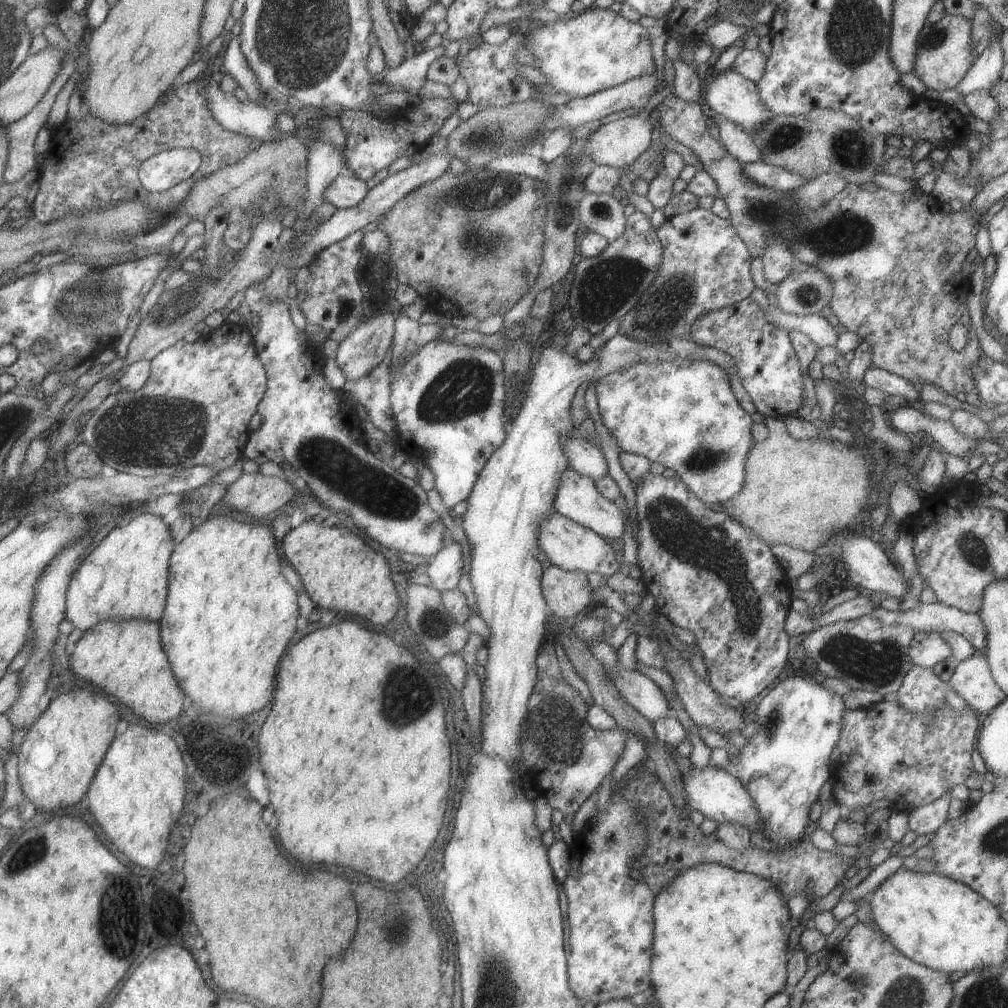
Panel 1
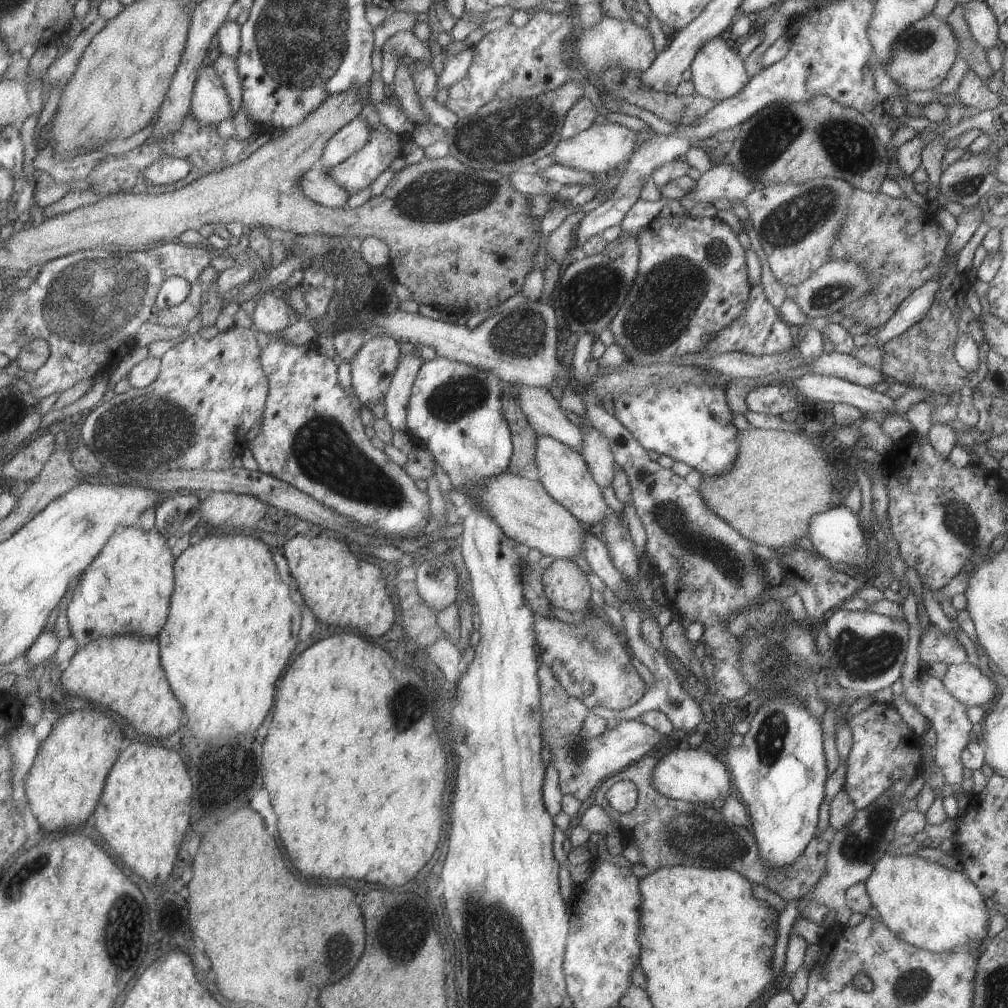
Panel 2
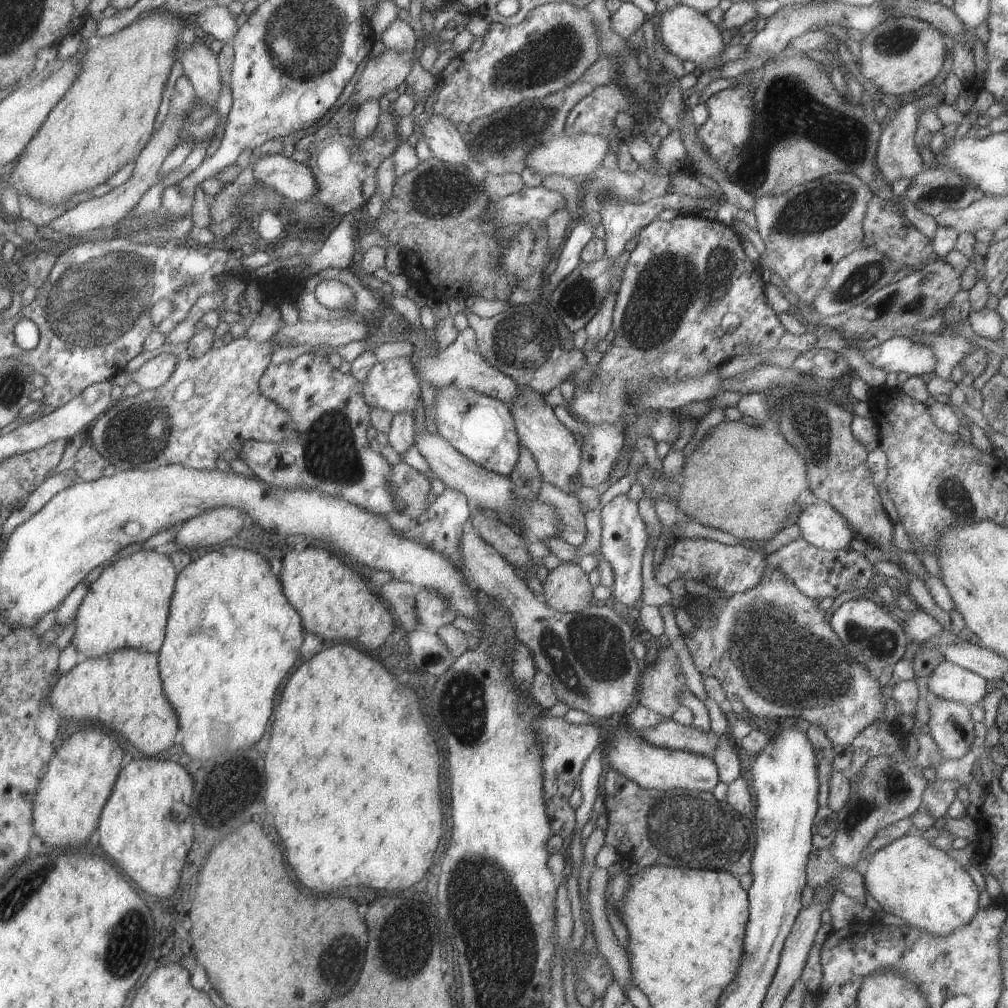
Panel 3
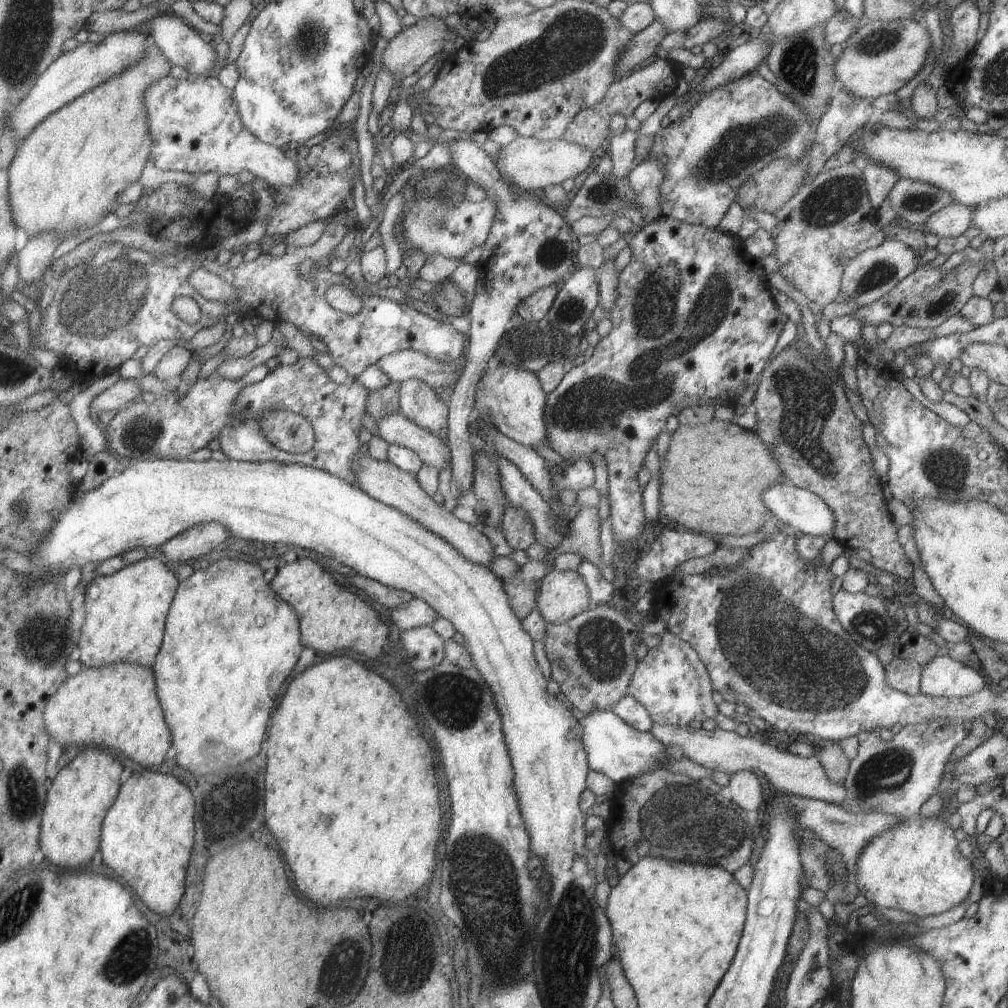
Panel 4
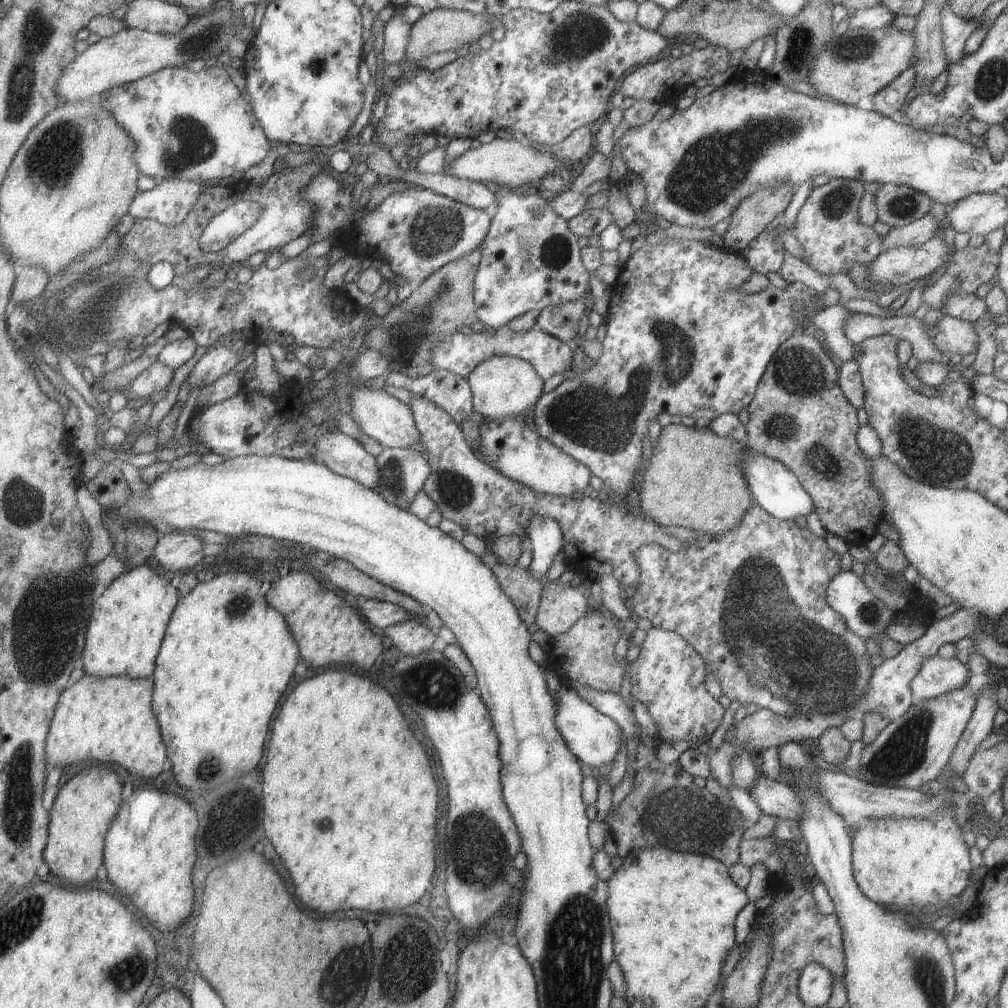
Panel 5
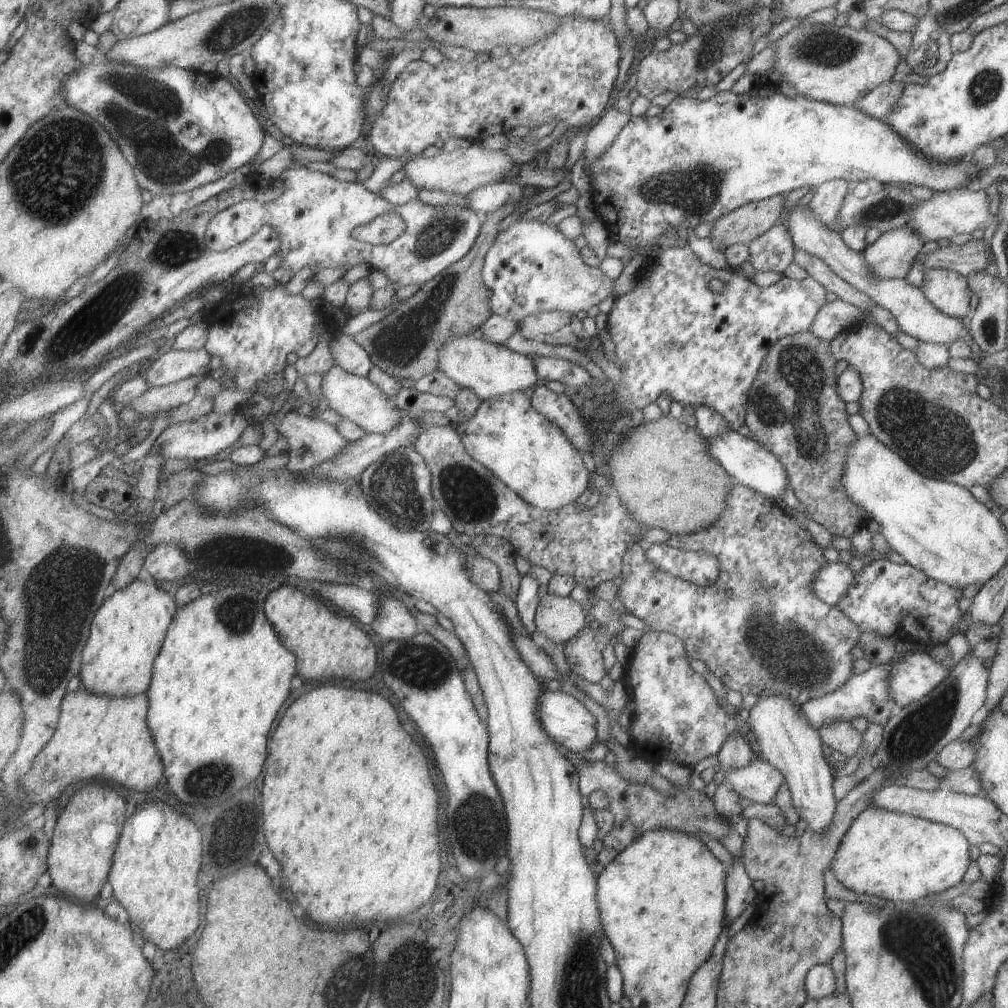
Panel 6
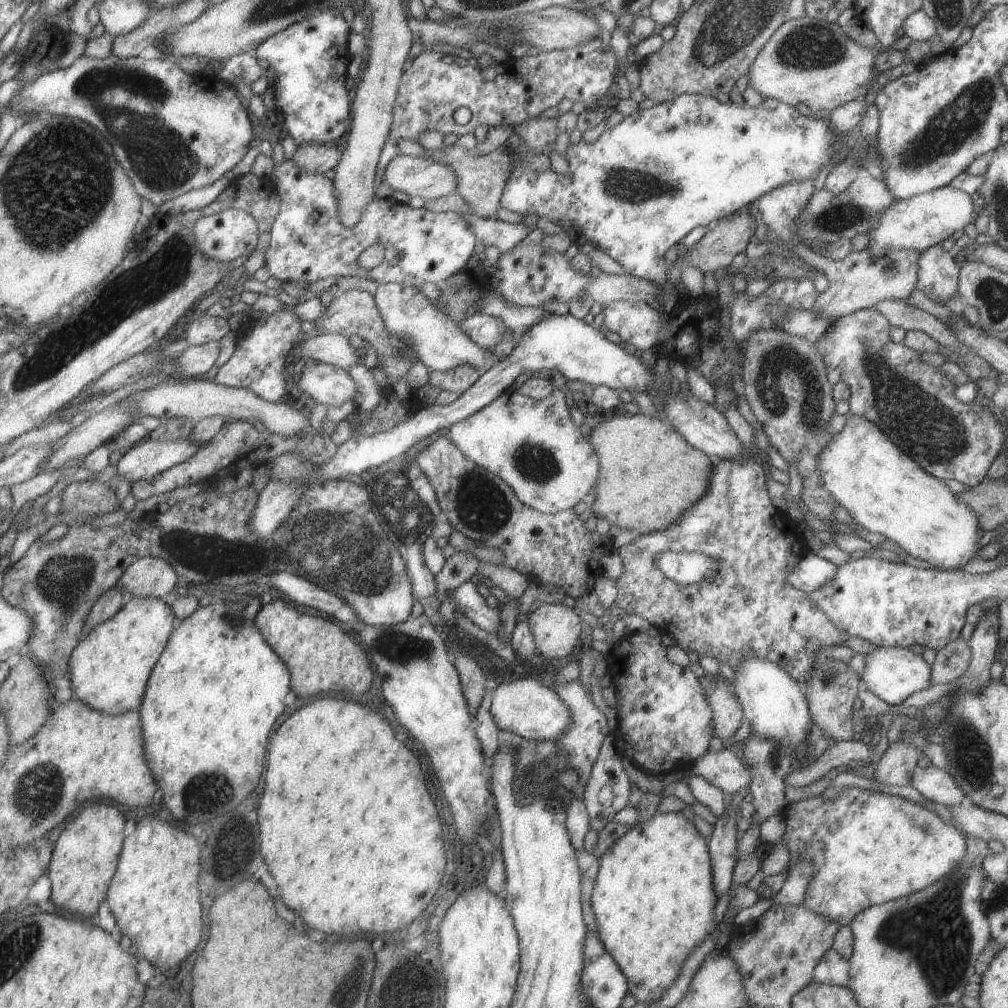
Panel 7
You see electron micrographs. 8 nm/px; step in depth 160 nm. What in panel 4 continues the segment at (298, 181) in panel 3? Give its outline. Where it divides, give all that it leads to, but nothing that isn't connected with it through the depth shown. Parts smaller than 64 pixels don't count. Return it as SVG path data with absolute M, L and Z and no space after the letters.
M189 74L186 79L175 78L175 76L166 76L164 79L153 83L151 87L148 88L146 95L144 96L144 103L147 108L147 114L149 117L150 132L154 140L154 147L152 148L151 159L155 161L155 164L164 171L179 171L179 172L189 172L195 176L203 172L215 172L218 175L227 174L239 174L241 170L249 170L257 178L263 178L267 182L268 187L288 187L299 179L299 168L297 168L297 161L295 159L285 158L283 152L279 148L274 147L270 144L265 144L261 142L249 129L246 129L241 122L241 113L239 112L239 105L234 97L234 90L229 90L221 84L221 80L216 76L203 76L196 74Z

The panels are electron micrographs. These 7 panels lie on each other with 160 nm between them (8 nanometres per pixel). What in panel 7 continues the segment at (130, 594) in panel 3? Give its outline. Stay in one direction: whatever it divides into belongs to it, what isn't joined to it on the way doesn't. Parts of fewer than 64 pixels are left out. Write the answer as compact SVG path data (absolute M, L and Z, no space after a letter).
M129 597L125 606L113 618L97 624L73 652L70 664L72 671L69 672L68 680L73 695L89 704L91 708L97 708L99 712L107 712L111 716L140 709L157 661L165 652L171 635L180 624L181 620L172 606L167 606L161 598Z

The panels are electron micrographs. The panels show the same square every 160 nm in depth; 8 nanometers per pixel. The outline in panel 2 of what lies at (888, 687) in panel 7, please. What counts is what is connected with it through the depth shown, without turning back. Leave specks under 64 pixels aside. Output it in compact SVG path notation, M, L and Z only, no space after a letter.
M968 662L948 665L940 681L947 692L966 707L977 705L988 708L995 700L995 686Z

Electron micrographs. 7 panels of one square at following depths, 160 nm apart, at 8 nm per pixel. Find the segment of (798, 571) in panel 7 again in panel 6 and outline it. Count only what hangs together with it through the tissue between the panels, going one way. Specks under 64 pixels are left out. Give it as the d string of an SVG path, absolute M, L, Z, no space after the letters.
M837 561L835 563L825 562L817 576L813 576L811 592L829 606L836 606L836 602L845 596L849 582L853 580L853 572L848 566Z

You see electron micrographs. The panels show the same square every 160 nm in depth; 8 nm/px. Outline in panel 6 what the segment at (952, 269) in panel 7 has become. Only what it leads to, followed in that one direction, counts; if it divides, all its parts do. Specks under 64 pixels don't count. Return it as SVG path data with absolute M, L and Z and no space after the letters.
M926 270L919 281L923 296L934 308L954 319L971 316L969 301L972 293L965 277L947 270Z

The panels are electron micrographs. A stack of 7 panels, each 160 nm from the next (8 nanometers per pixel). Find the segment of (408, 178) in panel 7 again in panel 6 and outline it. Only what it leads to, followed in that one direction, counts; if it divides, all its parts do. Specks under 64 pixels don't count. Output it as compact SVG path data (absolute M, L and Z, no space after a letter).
M472 142L469 148L463 147L453 152L442 151L431 158L413 157L403 163L402 169L405 172L404 178L409 178L416 188L461 195L485 184L501 183L501 178L509 172L513 163L503 150L490 150L478 142Z

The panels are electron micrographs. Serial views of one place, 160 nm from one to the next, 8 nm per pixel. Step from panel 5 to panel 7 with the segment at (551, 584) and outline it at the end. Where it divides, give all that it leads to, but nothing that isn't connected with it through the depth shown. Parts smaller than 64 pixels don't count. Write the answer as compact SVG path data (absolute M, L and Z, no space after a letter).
M541 603L527 618L537 654L557 659L565 658L571 652L577 653L581 647L578 639L580 621L575 608Z

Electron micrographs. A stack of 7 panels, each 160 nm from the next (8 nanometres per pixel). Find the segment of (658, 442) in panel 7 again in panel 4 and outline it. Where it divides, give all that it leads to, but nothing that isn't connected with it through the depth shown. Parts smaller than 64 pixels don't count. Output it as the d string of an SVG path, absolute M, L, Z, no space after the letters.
M715 419L694 427L679 424L670 434L668 449L660 460L658 474L658 512L675 522L678 528L694 533L707 533L710 536L741 536L771 524L772 512L763 504L761 493L769 485L782 482L785 477L766 444L755 433L739 428L727 420Z

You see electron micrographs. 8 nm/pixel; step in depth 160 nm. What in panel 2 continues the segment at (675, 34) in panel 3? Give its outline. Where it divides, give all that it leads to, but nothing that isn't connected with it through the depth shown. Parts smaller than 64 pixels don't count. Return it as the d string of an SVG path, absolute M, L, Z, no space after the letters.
M724 35L715 36L697 50L694 60L690 64L691 82L694 85L694 94L705 97L711 101L721 102L737 94L748 82L747 72L739 54L735 49L729 48Z

